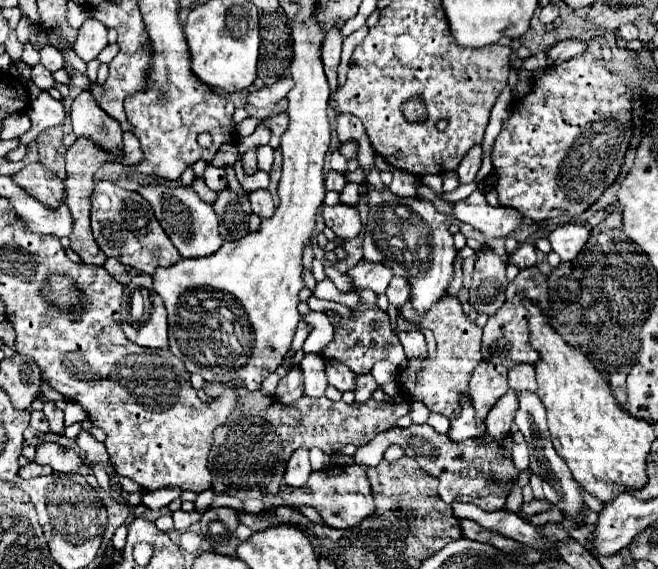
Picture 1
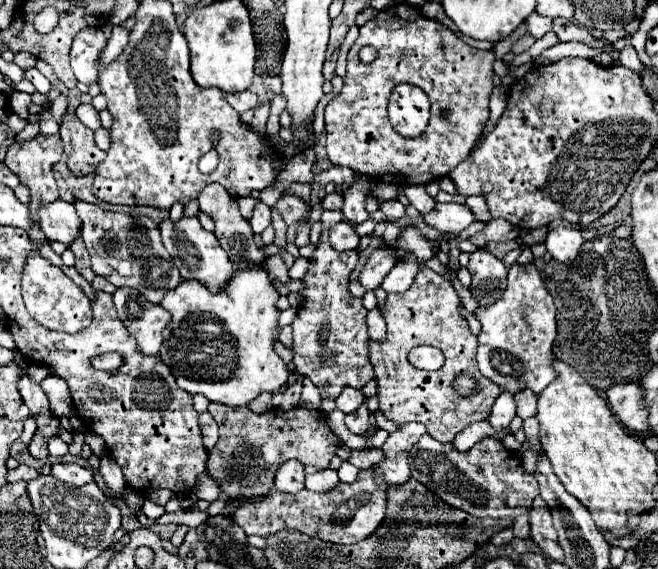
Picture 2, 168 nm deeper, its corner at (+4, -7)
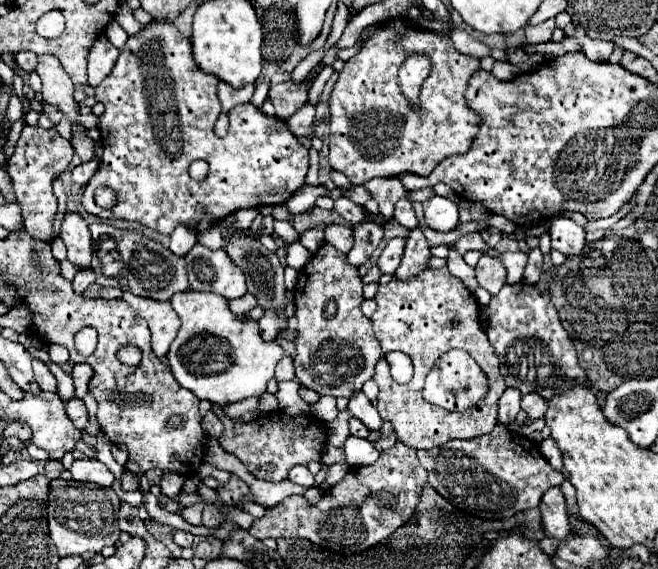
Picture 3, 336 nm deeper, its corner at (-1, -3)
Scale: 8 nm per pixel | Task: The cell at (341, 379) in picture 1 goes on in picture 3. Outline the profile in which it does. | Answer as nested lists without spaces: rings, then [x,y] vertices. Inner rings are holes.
[[[355,392],[349,400],[349,410],[353,412],[355,418],[359,418],[369,432],[379,432],[381,430],[381,416],[377,408],[369,402],[369,398],[363,392]]]

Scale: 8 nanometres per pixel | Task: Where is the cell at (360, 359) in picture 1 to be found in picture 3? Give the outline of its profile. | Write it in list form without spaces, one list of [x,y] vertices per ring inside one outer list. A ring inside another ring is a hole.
[[[323,244],[319,252],[313,254],[309,264],[299,272],[299,288],[295,288],[295,316],[297,316],[297,328],[295,328],[295,376],[297,380],[309,388],[315,390],[321,396],[347,396],[351,398],[353,392],[359,392],[361,386],[373,378],[375,364],[381,356],[379,340],[375,340],[371,320],[363,316],[361,302],[363,302],[363,282],[355,266],[347,264],[345,254],[337,252],[331,244]]]

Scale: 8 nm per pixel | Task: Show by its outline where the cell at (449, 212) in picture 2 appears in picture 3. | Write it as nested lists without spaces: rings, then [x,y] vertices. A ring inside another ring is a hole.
[[[433,196],[433,198],[425,200],[423,214],[425,214],[427,226],[437,230],[437,232],[449,232],[459,222],[457,204],[447,200],[447,198],[441,198],[441,196]]]

